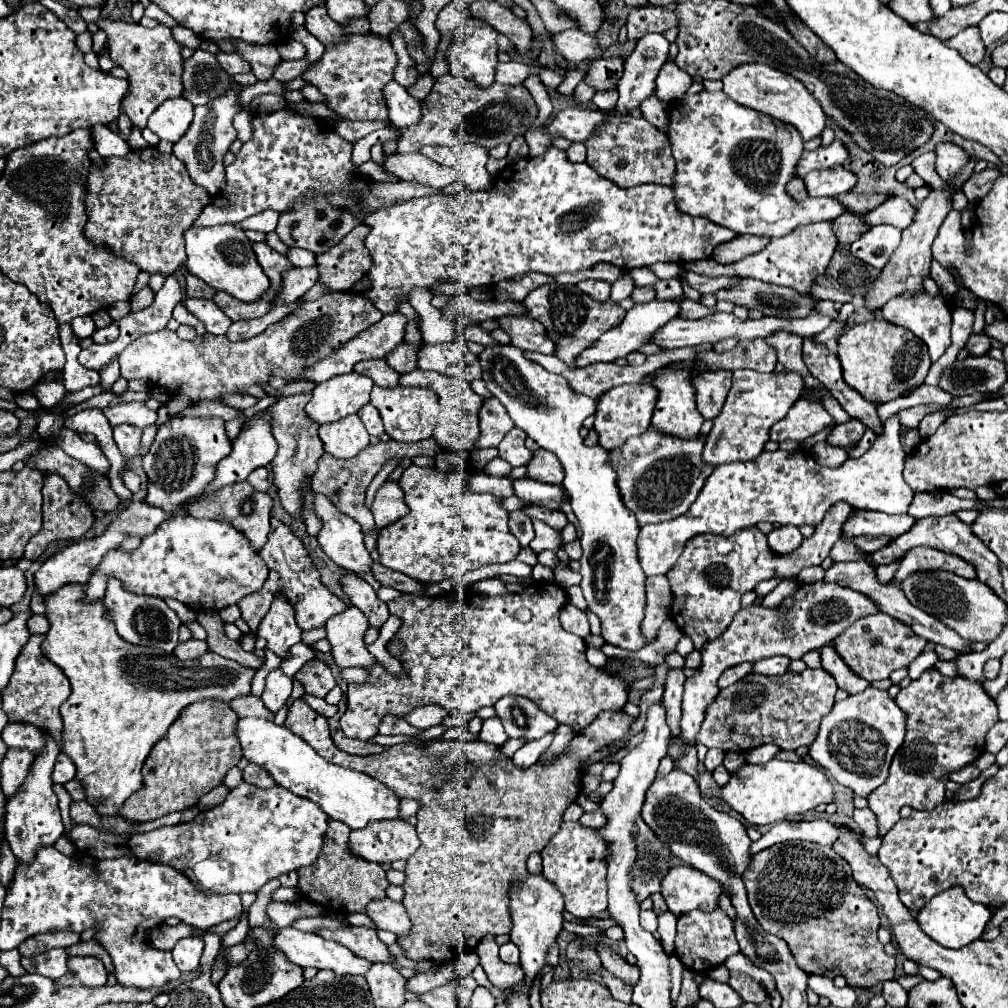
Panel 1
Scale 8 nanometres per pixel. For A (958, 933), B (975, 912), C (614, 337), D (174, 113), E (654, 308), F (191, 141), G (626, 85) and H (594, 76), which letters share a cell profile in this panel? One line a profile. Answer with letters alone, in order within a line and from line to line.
A B
C E
D
F
G
H

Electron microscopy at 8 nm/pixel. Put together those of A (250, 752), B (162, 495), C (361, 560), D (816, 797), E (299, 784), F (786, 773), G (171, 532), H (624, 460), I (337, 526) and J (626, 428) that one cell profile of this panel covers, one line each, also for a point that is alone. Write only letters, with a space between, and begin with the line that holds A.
A E
B
C I
D F
G
H
J

